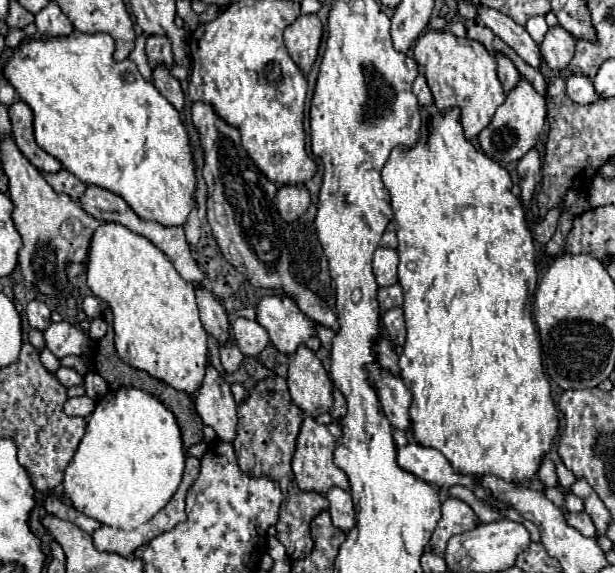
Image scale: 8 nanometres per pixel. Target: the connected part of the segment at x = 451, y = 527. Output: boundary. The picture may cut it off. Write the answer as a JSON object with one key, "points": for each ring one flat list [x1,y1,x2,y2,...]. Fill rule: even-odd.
{"points":[[447,498,441,506,443,506,443,516,441,516,441,520,439,520,439,524,431,536,431,550,437,556,443,556,447,542,453,534,463,534,463,532,479,526,477,514,463,500]]}

